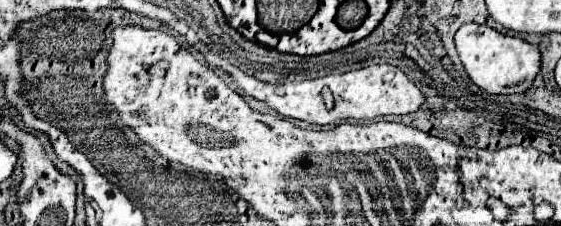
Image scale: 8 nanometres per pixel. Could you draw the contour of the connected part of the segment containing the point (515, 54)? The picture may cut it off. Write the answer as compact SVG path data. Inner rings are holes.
M464 23L454 35L454 43L468 77L486 93L496 93L496 95L524 93L532 85L536 73L540 71L538 47L532 47L524 39L502 35L488 25Z

